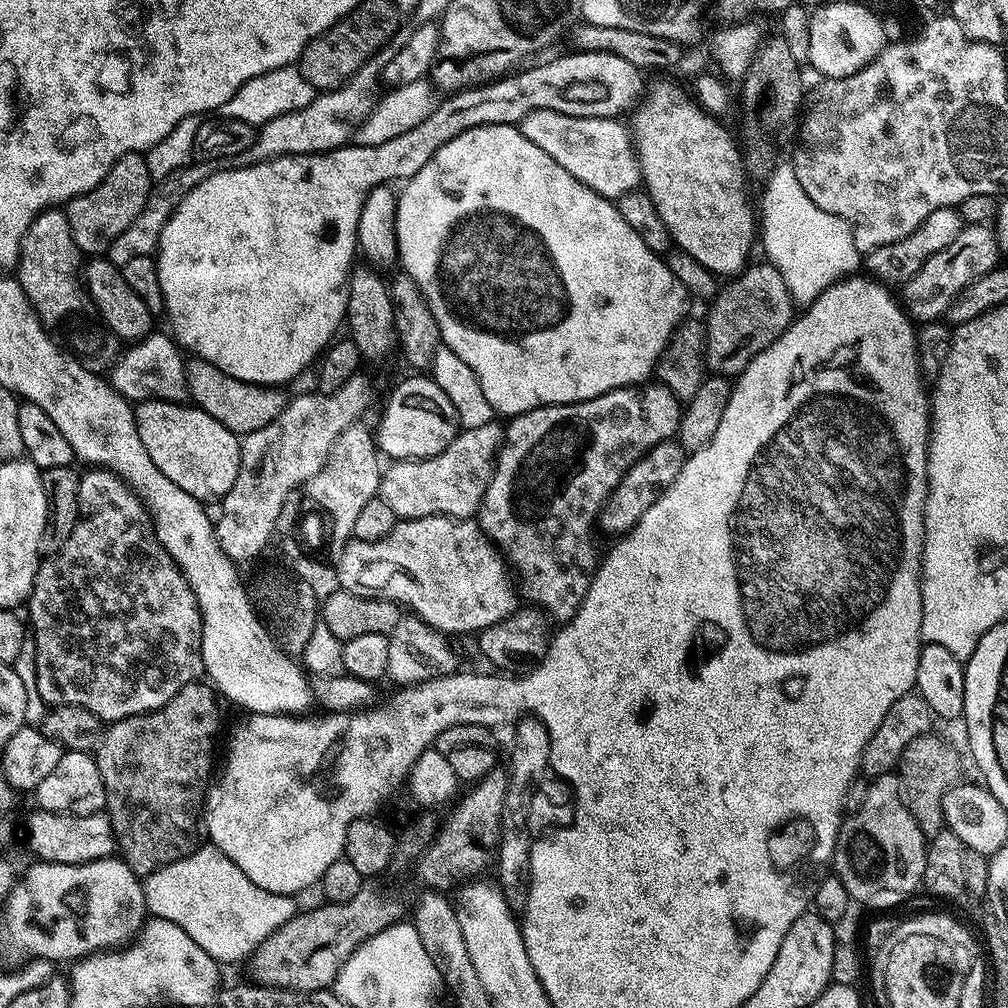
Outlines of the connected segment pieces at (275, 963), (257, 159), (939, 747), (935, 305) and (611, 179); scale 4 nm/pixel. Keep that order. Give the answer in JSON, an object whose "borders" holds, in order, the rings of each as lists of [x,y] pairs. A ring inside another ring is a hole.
{"borders":[[[[384,878],[365,879],[354,898],[325,902],[310,912],[297,911],[266,942],[259,944],[250,957],[255,979],[264,986],[290,988],[301,994],[331,989],[339,968],[360,944],[403,921],[409,912],[410,902],[408,906],[402,889],[387,884]]],[[[391,47],[381,48],[340,87],[321,91],[312,99],[310,106],[270,118],[270,122],[259,125],[251,146],[238,158],[239,163],[261,164],[264,160],[273,160],[279,156],[301,156],[345,147],[359,133],[364,120],[377,104],[382,73],[392,54]]],[[[937,734],[914,738],[902,754],[898,765],[900,792],[904,795],[904,804],[914,814],[922,834],[931,838],[938,834],[944,823],[944,796],[961,779],[960,756]]],[[[970,224],[961,227],[958,238],[946,246],[946,250],[938,250],[902,285],[902,304],[909,317],[916,322],[936,322],[947,313],[950,302],[970,282],[982,278],[989,270],[1001,263],[1002,253],[1000,243],[996,240],[996,233],[989,225]]],[[[534,110],[526,114],[518,127],[538,150],[546,150],[562,170],[574,174],[578,182],[599,196],[615,202],[626,193],[637,191],[642,184],[633,133],[620,123],[619,119],[606,116],[571,116],[558,110]]]]}

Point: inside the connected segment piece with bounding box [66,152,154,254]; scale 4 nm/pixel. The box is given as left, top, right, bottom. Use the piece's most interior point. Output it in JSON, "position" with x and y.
{"position":[97,218]}

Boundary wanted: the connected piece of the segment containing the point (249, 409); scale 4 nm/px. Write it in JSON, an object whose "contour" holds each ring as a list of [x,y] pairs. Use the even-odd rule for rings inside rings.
{"contour":[[[192,358],[183,365],[183,387],[186,396],[195,407],[201,408],[210,418],[218,418],[226,430],[230,430],[241,438],[248,436],[254,430],[262,430],[278,414],[282,414],[284,408],[278,406],[264,406],[264,387],[262,384],[251,384],[245,380],[239,380],[233,376],[227,376],[218,366],[199,358]],[[189,396],[189,397],[188,397]]]}

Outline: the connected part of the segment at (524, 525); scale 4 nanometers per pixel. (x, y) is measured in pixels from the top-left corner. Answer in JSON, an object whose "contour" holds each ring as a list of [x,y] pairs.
{"contour":[[[644,382],[639,386],[615,388],[601,396],[595,396],[589,400],[579,400],[573,404],[544,404],[541,408],[523,412],[521,416],[513,416],[507,421],[508,428],[506,424],[492,465],[492,477],[488,480],[484,498],[481,500],[478,509],[478,527],[485,537],[495,545],[499,555],[507,561],[510,568],[510,563],[512,563],[512,568],[516,571],[517,581],[515,580],[515,583],[518,585],[519,595],[521,592],[532,603],[529,605],[535,606],[541,613],[547,614],[549,617],[552,615],[557,620],[557,625],[563,626],[569,620],[572,620],[574,614],[580,608],[580,603],[586,598],[586,590],[592,581],[592,572],[589,570],[597,567],[602,556],[601,549],[596,549],[596,540],[592,537],[592,531],[598,528],[598,521],[601,519],[604,510],[604,503],[608,501],[610,494],[618,486],[618,482],[622,482],[622,478],[630,470],[630,466],[634,466],[634,462],[642,459],[649,448],[661,444],[663,440],[673,439],[679,433],[681,415],[681,401],[677,400],[672,391],[659,382]]]}

